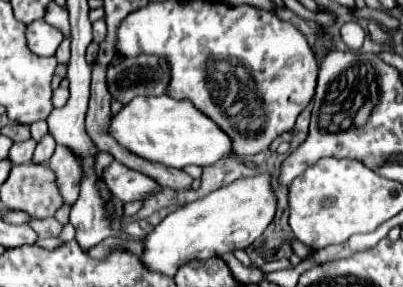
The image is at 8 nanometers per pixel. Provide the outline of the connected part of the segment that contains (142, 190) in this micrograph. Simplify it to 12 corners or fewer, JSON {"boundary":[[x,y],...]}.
{"boundary":[[113,160],[101,180],[123,202],[161,188],[149,176]]}

